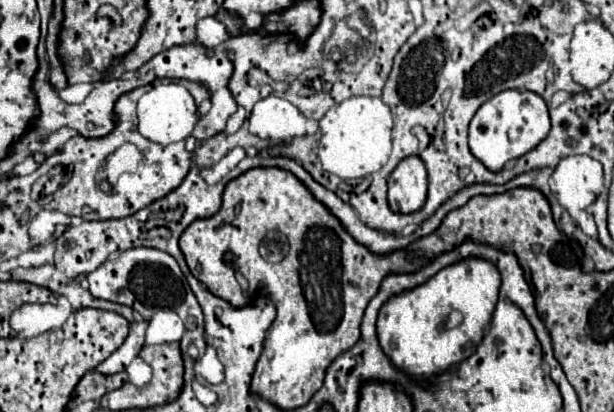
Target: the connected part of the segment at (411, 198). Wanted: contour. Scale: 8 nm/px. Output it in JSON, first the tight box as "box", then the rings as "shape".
{"box":[389,156,427,214],"shape":[[[409,156],[389,176],[389,208],[411,214],[423,208],[427,196],[427,170],[417,156]]]}

